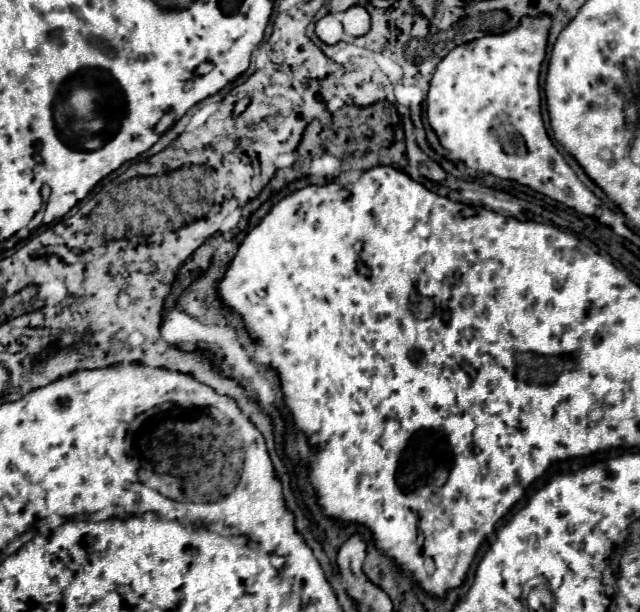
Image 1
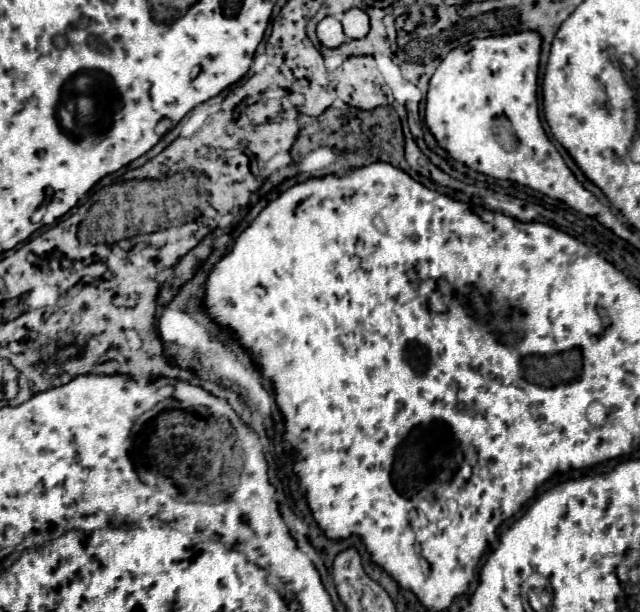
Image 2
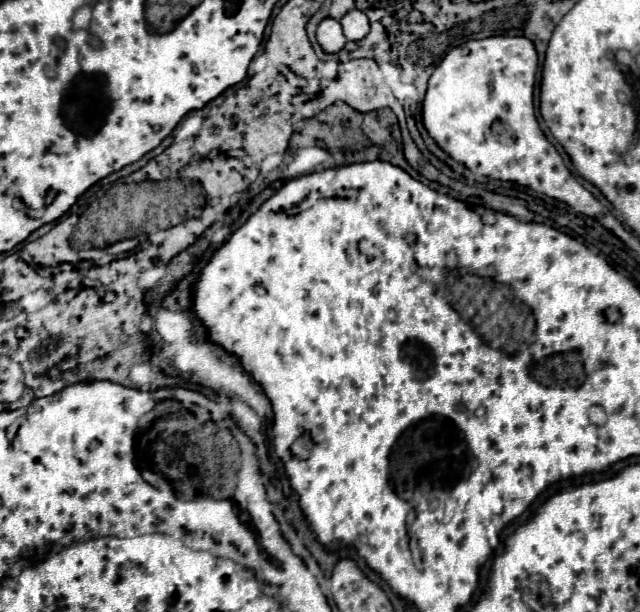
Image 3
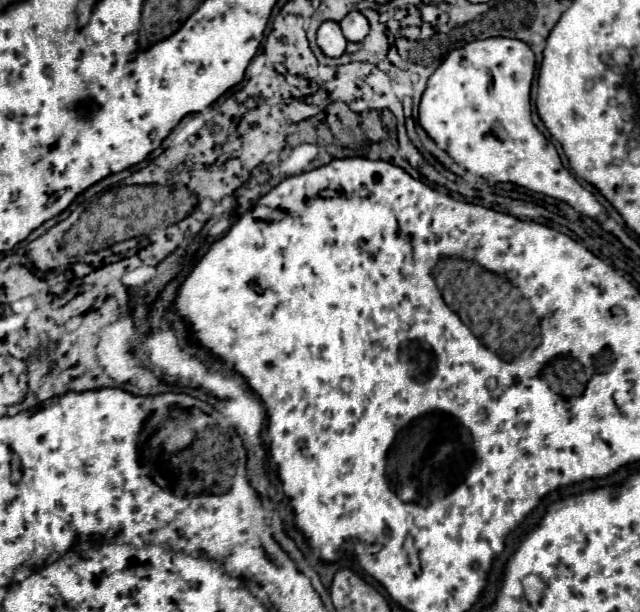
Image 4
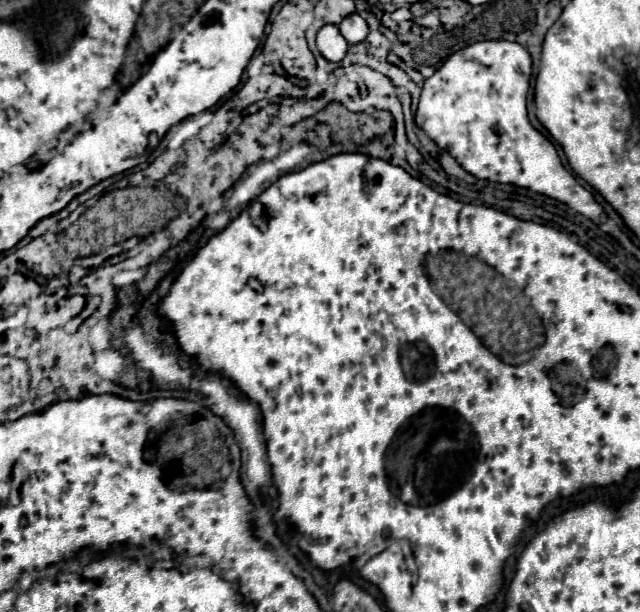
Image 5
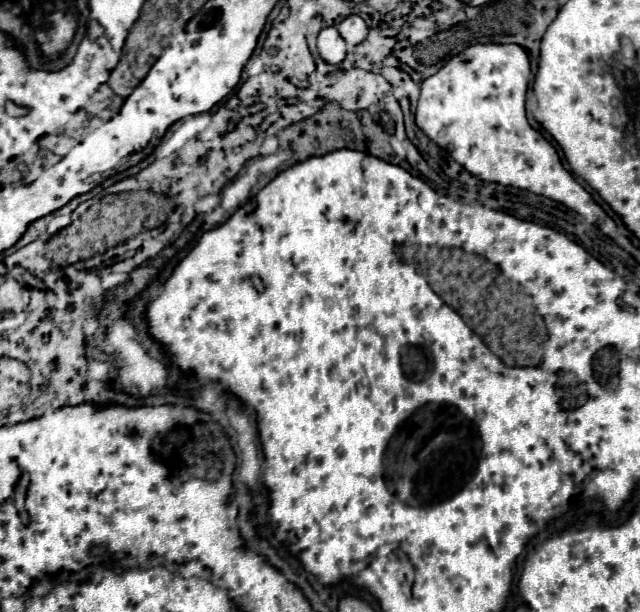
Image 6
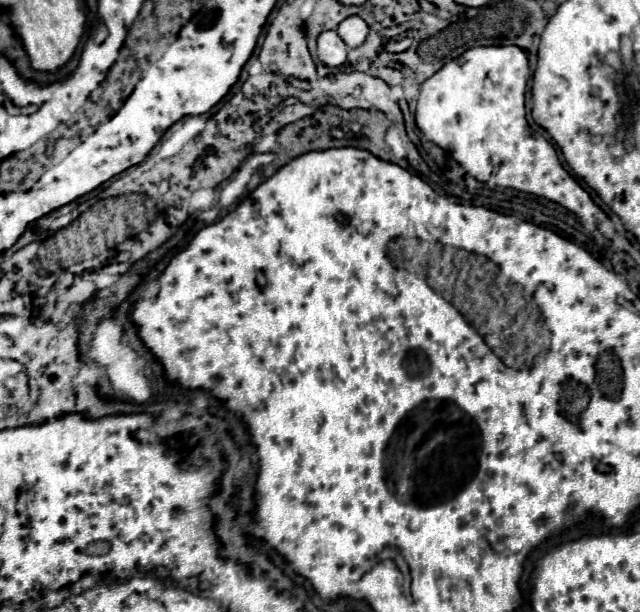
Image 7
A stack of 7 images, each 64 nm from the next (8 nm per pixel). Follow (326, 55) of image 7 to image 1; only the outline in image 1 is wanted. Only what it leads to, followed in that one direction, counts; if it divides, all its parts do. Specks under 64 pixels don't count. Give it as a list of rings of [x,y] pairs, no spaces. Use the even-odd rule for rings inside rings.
[[[326,14],[322,20],[316,22],[316,36],[324,44],[338,44],[342,40],[348,40],[338,16],[334,16],[334,14]]]

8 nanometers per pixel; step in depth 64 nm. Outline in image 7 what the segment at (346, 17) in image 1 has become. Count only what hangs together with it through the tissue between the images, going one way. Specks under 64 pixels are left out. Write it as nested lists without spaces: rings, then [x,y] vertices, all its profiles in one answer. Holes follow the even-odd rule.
[[[350,16],[344,22],[340,22],[340,28],[336,32],[348,48],[358,48],[368,36],[368,24],[360,16]]]

